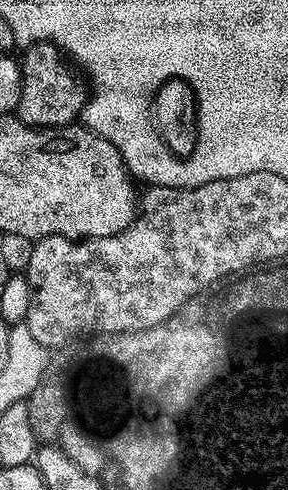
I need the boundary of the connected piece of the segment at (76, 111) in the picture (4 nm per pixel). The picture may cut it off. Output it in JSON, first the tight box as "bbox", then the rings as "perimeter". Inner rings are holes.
{"bbox":[17,41,85,129],"perimeter":[[[41,41],[38,45],[26,46],[24,53],[27,54],[21,57],[23,82],[17,110],[19,120],[40,129],[58,129],[72,124],[82,114],[85,89],[84,86],[82,89],[75,82],[74,75],[67,70],[68,62],[64,54],[50,41]]]}

